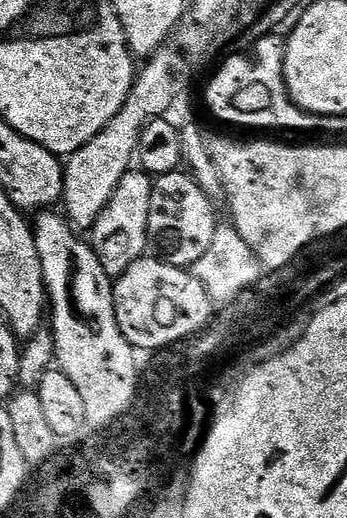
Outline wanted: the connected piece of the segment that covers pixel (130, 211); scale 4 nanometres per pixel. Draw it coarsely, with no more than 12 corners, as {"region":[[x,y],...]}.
{"region":[[129,171],[89,231],[116,279],[147,251],[152,178]]}

